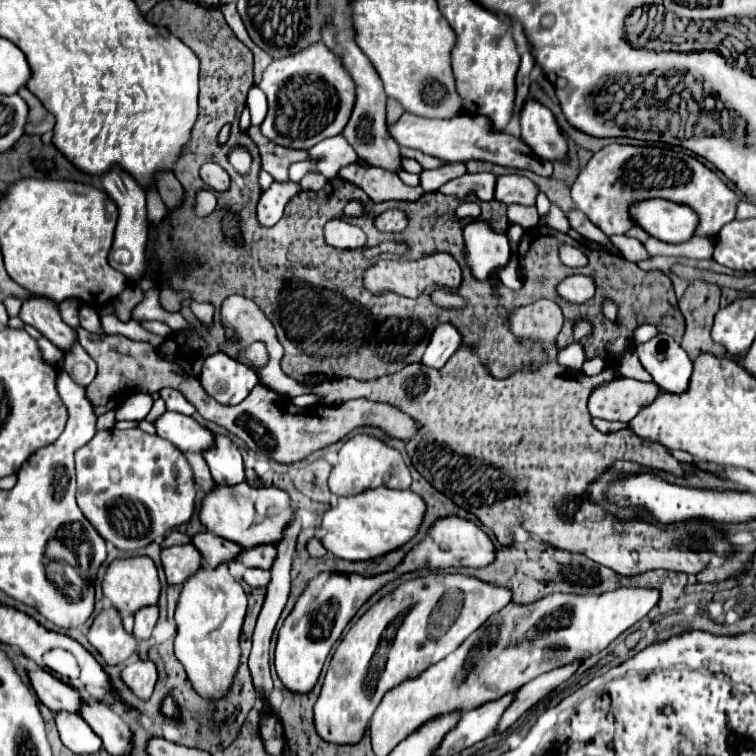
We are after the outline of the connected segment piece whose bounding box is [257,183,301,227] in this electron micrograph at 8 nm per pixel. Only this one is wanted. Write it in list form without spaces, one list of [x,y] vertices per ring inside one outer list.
[[[273,183],[257,203],[257,221],[263,227],[273,227],[281,217],[287,201],[299,193],[297,183]]]

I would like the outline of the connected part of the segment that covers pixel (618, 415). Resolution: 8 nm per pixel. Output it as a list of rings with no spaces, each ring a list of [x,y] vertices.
[[[621,377],[593,391],[589,399],[589,411],[593,417],[629,423],[643,407],[653,403],[657,393],[659,387],[655,383],[641,383]]]

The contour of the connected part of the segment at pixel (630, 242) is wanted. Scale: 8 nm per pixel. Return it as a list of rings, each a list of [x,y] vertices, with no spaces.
[[[613,235],[611,241],[623,251],[625,259],[629,259],[631,263],[639,263],[639,261],[651,259],[651,255],[645,251],[645,247],[637,239],[631,239],[627,235]]]

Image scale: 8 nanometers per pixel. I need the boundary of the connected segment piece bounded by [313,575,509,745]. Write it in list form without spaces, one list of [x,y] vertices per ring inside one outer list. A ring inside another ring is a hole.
[[[427,575],[399,585],[375,603],[339,643],[313,707],[319,737],[337,745],[359,743],[387,691],[445,659],[507,603],[507,589],[489,587],[465,575]]]

